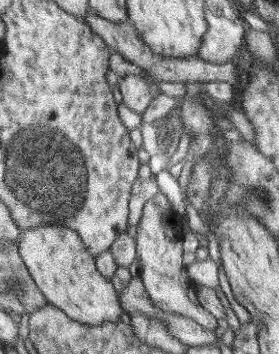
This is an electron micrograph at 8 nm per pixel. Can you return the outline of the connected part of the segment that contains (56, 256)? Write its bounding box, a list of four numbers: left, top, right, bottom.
[17,226,123,326]

